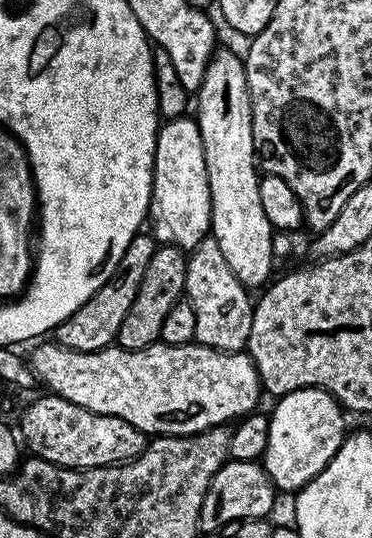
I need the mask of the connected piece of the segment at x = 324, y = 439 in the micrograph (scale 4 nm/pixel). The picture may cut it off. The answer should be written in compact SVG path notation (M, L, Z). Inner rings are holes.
M319 387L296 389L277 400L269 412L268 449L264 456L266 475L279 492L297 493L332 461L348 434L347 416L341 403Z

